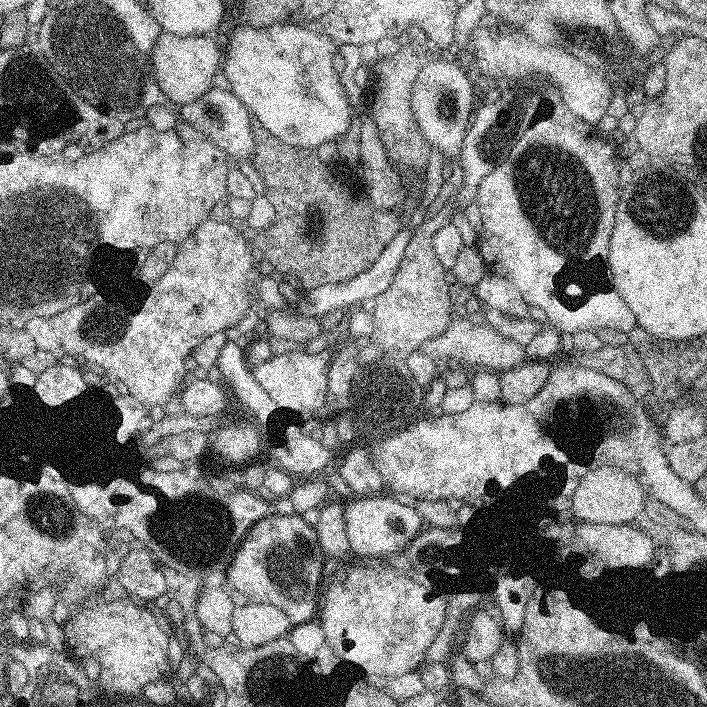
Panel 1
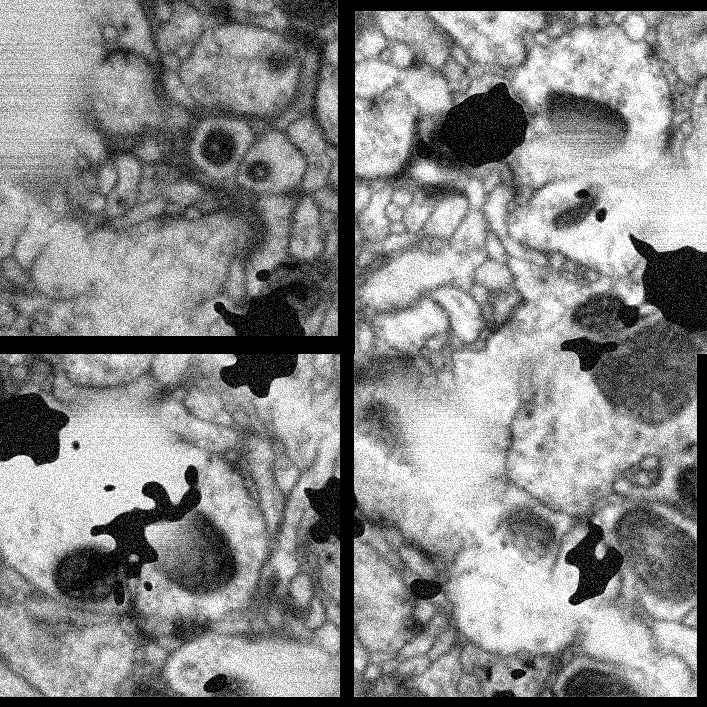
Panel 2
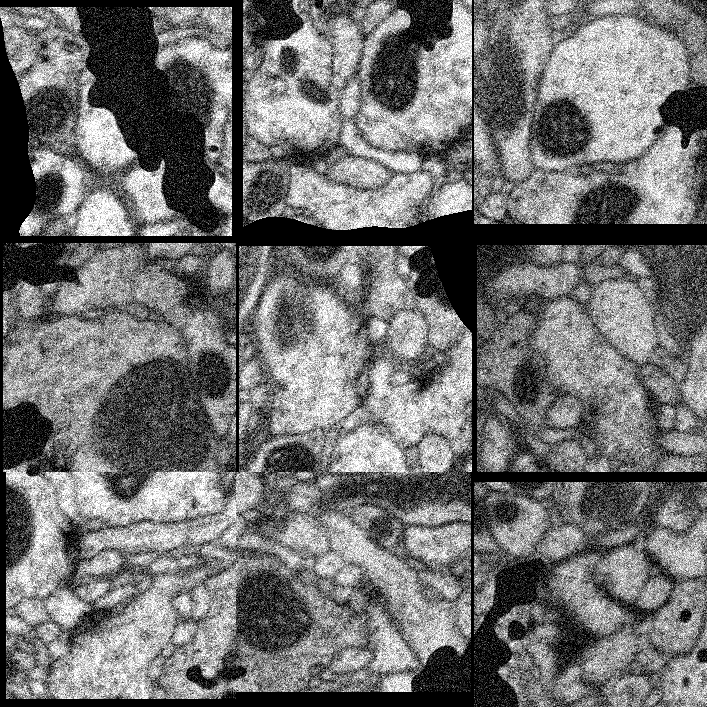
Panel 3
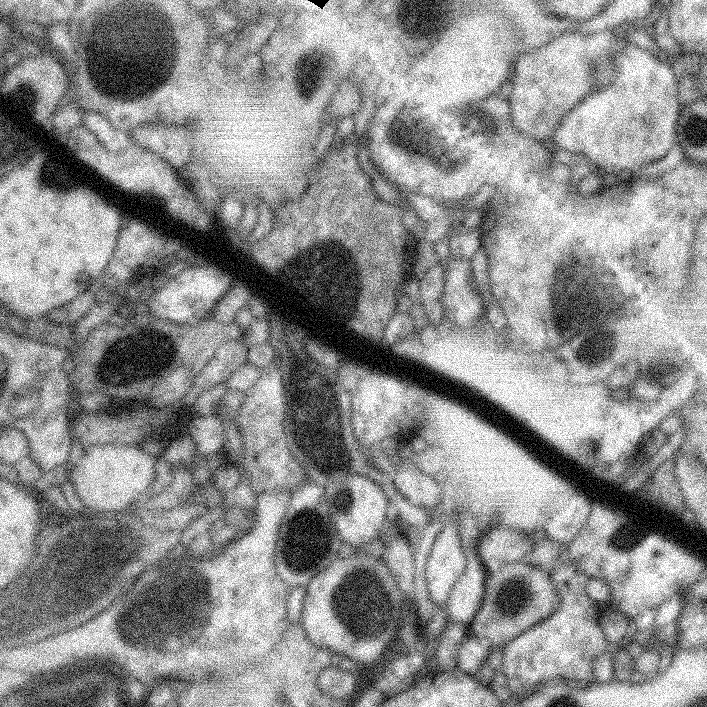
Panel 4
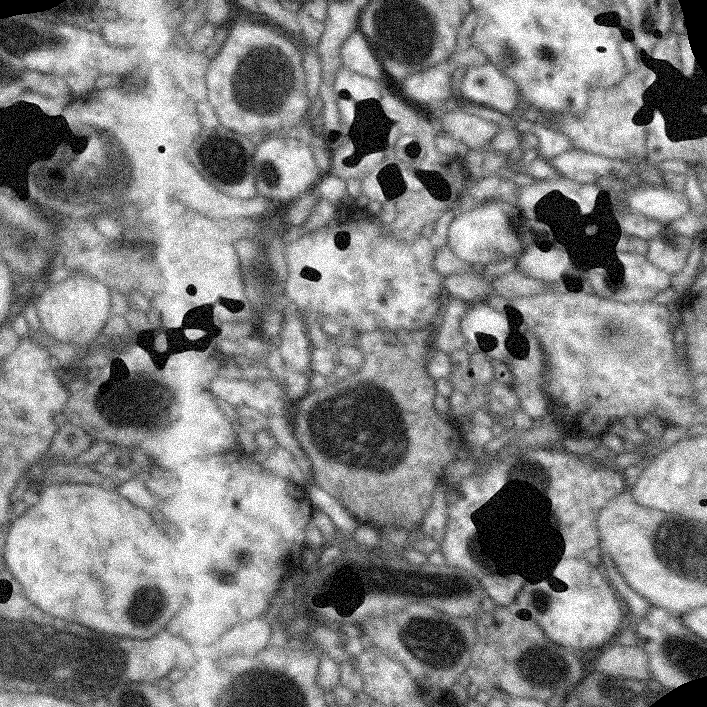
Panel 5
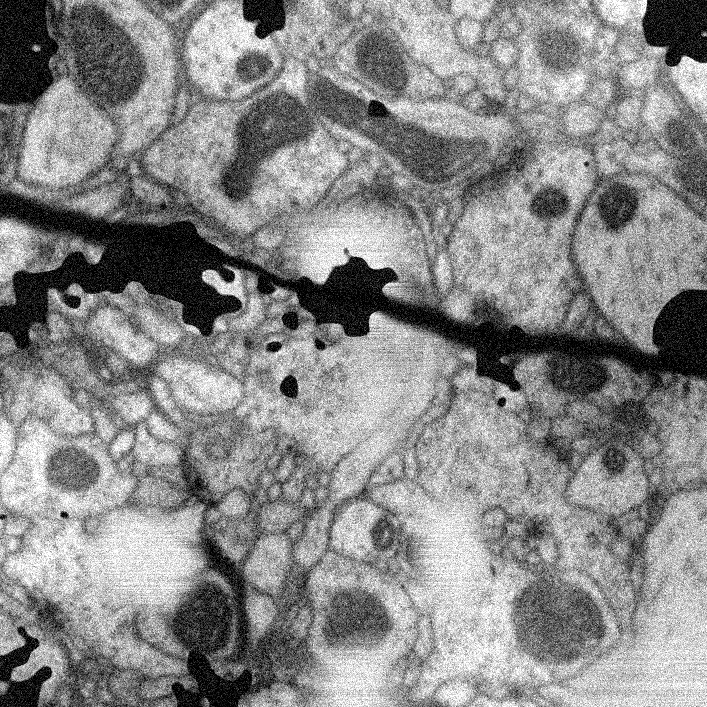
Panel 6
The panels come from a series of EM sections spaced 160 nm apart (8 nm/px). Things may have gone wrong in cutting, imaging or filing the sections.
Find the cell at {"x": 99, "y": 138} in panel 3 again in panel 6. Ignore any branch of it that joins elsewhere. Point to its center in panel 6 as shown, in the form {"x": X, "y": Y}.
{"x": 229, "y": 52}

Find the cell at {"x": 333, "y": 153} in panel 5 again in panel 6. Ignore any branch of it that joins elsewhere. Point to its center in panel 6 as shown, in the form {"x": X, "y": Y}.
{"x": 277, "y": 516}

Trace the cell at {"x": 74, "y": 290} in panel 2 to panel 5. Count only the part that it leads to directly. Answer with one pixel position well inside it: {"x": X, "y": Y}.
{"x": 72, "y": 310}

